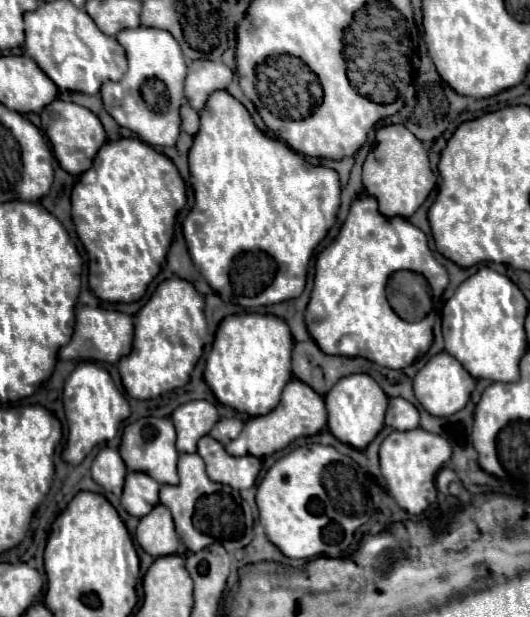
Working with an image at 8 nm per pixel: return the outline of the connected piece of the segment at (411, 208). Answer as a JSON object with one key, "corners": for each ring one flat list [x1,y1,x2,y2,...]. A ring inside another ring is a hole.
{"corners":[[390,125,376,133,376,145,364,161,362,181,368,195,378,201,380,213,384,213,384,217,410,219,436,185,436,175,430,169,424,145,408,129,404,129,404,125]]}

